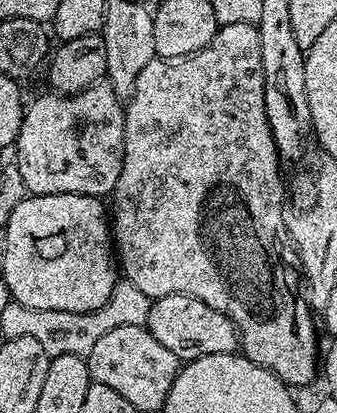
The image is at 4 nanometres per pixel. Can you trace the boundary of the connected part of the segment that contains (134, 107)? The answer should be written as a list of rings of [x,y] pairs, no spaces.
[[[229,24],[228,26],[220,26],[219,31],[213,36],[213,40],[209,40],[209,44],[205,48],[201,48],[201,52],[190,54],[187,58],[178,60],[168,60],[161,57],[154,57],[149,60],[149,64],[145,64],[145,68],[141,68],[141,76],[137,76],[137,84],[135,85],[135,93],[133,97],[126,103],[125,113],[125,136],[123,137],[123,163],[121,164],[121,176],[117,180],[113,191],[113,199],[115,198],[115,210],[113,206],[113,246],[117,251],[117,262],[121,267],[121,274],[124,279],[133,284],[137,284],[137,288],[141,288],[141,292],[145,292],[145,296],[157,299],[161,296],[173,296],[174,294],[184,294],[185,296],[193,296],[197,300],[201,300],[205,304],[209,304],[209,308],[213,308],[217,312],[224,314],[230,322],[235,325],[235,330],[239,334],[238,349],[243,357],[250,360],[253,364],[263,366],[269,372],[273,372],[273,376],[277,376],[289,388],[295,386],[307,386],[314,380],[315,374],[321,370],[321,346],[319,350],[319,342],[315,339],[315,326],[317,330],[317,322],[311,319],[311,310],[307,307],[307,302],[303,298],[299,298],[299,278],[301,282],[301,274],[294,270],[287,263],[287,254],[283,251],[283,238],[285,242],[285,218],[283,222],[283,174],[279,171],[281,159],[279,149],[273,140],[273,132],[269,128],[269,120],[265,116],[265,76],[263,75],[263,65],[261,64],[261,36],[259,28],[256,24]]]

